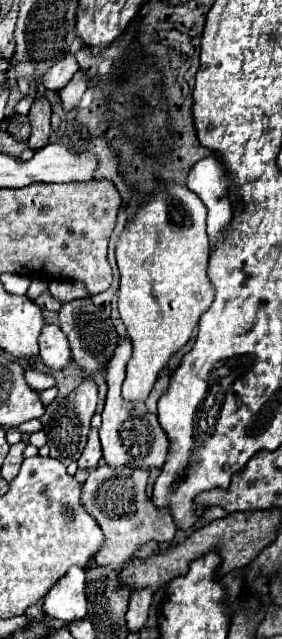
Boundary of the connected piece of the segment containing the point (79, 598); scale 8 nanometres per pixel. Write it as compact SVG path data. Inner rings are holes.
M72 566L46 594L44 616L68 622L86 616L86 578L84 570Z

